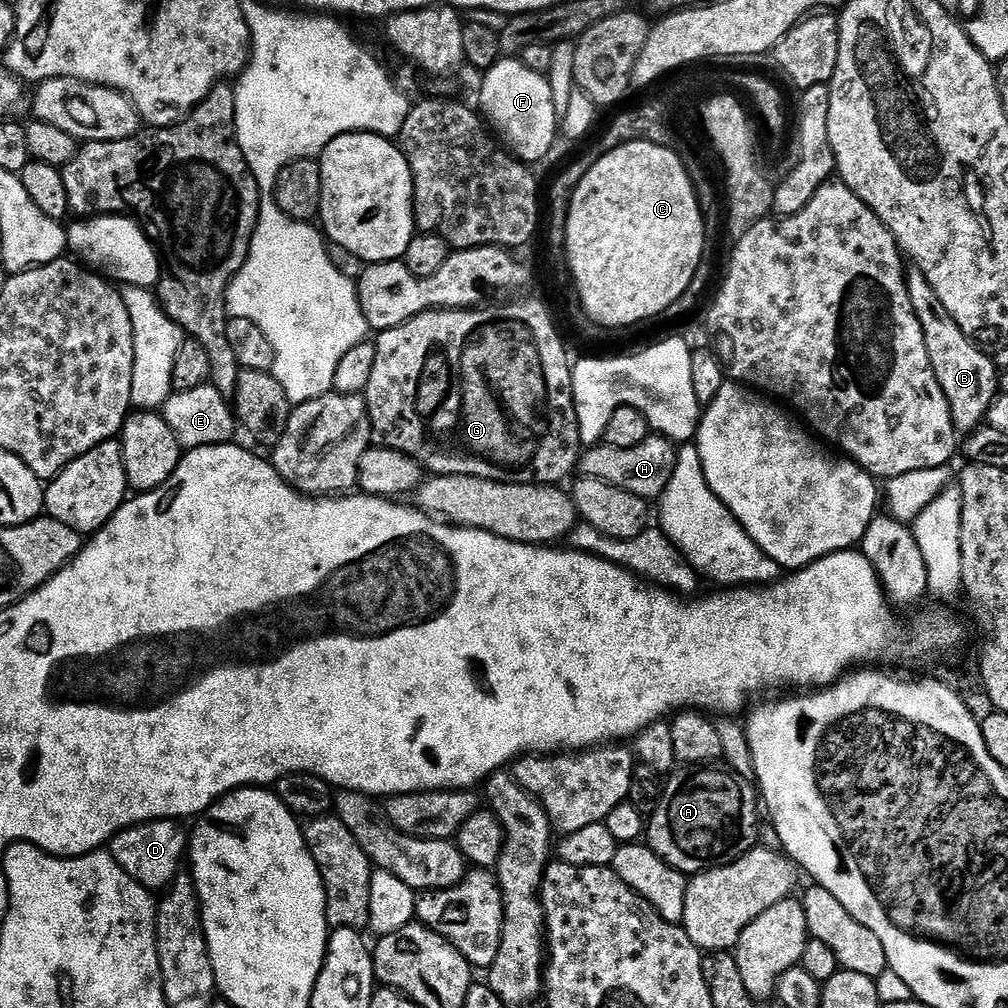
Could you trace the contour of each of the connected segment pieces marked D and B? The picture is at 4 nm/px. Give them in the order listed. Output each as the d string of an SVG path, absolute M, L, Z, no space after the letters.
M149 820L146 824L139 824L133 828L123 828L110 841L110 851L118 866L130 874L149 890L164 890L171 885L178 875L176 867L180 859L185 859L186 849L190 843L189 833L184 832L185 825L175 820Z
M909 271L908 297L910 306L914 306L914 314L922 326L926 354L930 354L930 366L942 386L942 394L946 394L946 402L950 406L952 420L961 433L967 434L983 425L988 415L988 408L998 395L998 369L995 359L987 356L983 347L977 346L950 318L950 310L938 302L938 294L926 282L922 273Z

